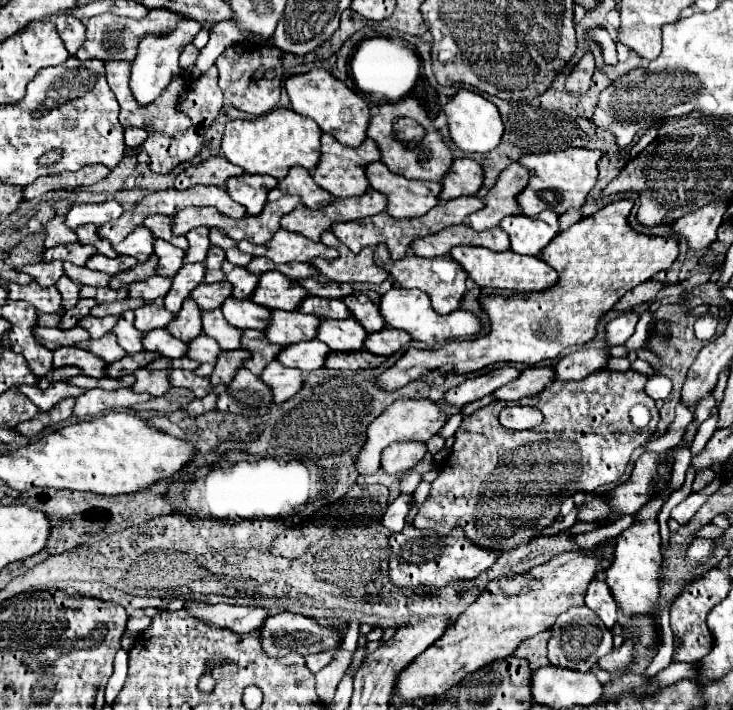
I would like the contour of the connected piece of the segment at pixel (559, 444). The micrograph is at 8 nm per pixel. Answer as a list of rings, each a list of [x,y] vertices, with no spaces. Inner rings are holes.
[[[597,370],[579,382],[557,380],[543,392],[515,402],[535,406],[545,414],[545,420],[535,430],[505,430],[499,424],[499,412],[505,406],[513,404],[505,400],[491,402],[485,408],[479,408],[473,414],[465,416],[459,430],[455,432],[455,444],[451,448],[451,454],[457,454],[457,464],[449,458],[441,464],[441,474],[431,484],[429,496],[413,520],[415,528],[429,528],[441,536],[447,536],[455,526],[461,526],[469,540],[483,548],[499,552],[519,548],[521,544],[535,540],[543,528],[553,524],[563,498],[573,496],[579,490],[593,492],[599,486],[619,482],[633,450],[649,442],[651,432],[655,430],[655,424],[659,420],[659,410],[655,406],[655,400],[651,400],[643,390],[645,382],[647,374],[635,370]],[[635,404],[645,404],[653,414],[653,420],[645,430],[639,430],[631,424],[629,410]]]

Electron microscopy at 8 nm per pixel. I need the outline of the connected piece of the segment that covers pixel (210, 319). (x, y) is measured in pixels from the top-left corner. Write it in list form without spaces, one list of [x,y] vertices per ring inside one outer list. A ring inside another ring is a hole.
[[[211,310],[203,312],[203,332],[211,338],[215,338],[223,350],[237,350],[241,348],[241,328],[233,328],[225,318],[223,312]]]

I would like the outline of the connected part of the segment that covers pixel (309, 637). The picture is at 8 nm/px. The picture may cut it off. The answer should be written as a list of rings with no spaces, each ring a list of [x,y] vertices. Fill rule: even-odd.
[[[281,612],[281,614],[269,616],[259,632],[261,632],[261,644],[265,648],[265,654],[269,654],[269,656],[285,656],[291,652],[299,652],[303,656],[317,654],[317,652],[337,648],[339,642],[343,640],[343,632],[337,632],[329,626],[323,626],[309,616],[291,614],[291,612]]]

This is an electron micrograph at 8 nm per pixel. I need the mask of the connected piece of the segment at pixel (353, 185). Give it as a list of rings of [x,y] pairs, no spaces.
[[[323,134],[321,136],[321,160],[317,164],[317,168],[311,172],[313,180],[327,190],[329,194],[333,194],[335,198],[351,198],[351,196],[361,196],[369,190],[369,180],[365,176],[365,168],[371,162],[377,162],[381,158],[381,152],[375,144],[375,140],[367,138],[359,148],[349,148],[339,144],[333,136]]]

